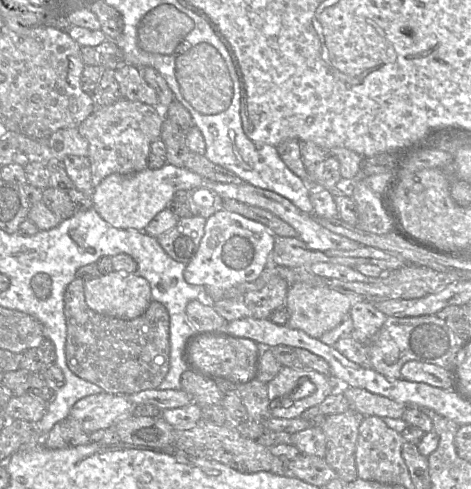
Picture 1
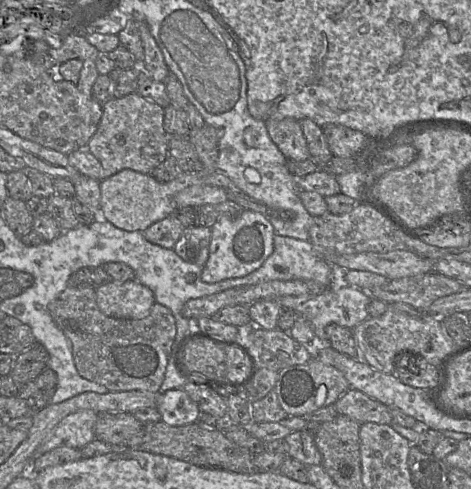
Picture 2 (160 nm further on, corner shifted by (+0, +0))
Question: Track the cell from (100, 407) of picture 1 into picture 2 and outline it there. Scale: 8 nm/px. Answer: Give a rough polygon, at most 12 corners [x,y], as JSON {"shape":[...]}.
{"shape":[[99,414],[67,415],[43,439],[32,460],[57,447],[82,449],[95,439]]}

